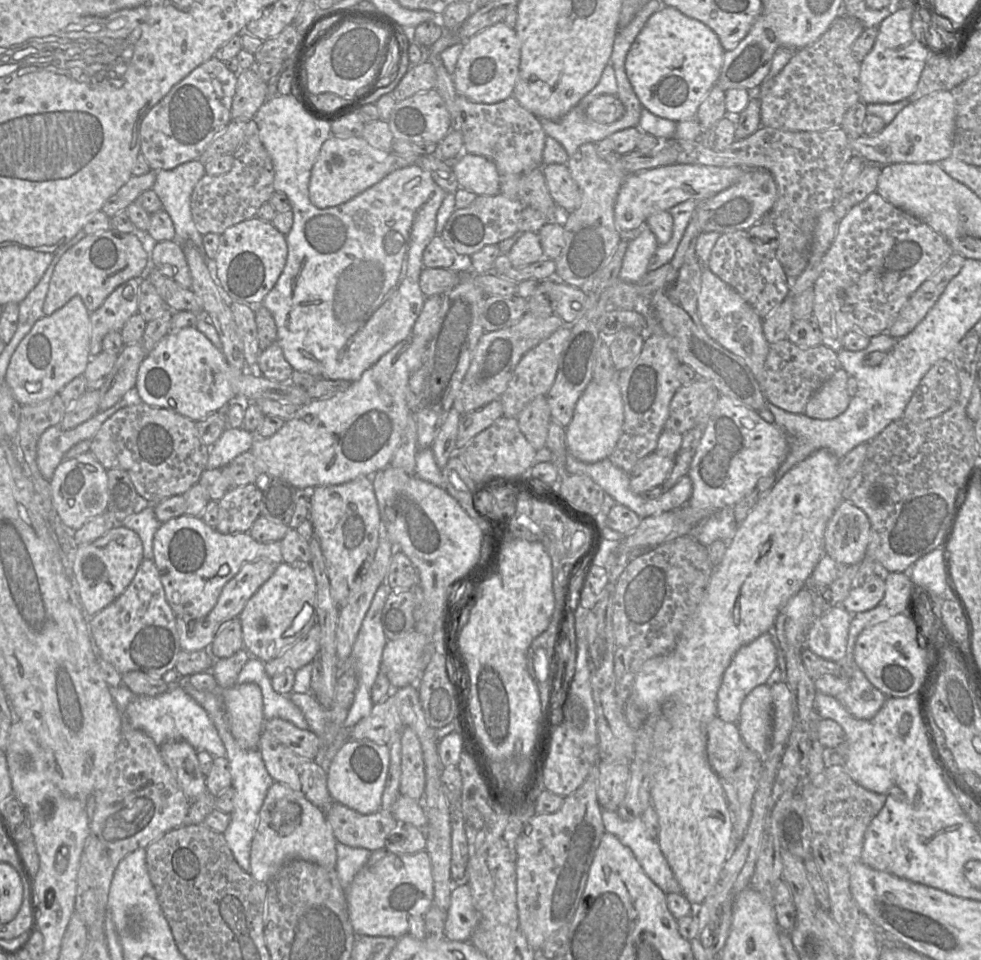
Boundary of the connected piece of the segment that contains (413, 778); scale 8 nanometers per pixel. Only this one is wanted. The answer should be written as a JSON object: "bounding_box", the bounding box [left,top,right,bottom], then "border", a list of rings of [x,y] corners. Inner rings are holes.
{"bounding_box":[400,727,425,801],"border":[[[404,727],[401,733],[400,795],[419,801],[425,786],[425,764],[420,740],[410,727]]]}

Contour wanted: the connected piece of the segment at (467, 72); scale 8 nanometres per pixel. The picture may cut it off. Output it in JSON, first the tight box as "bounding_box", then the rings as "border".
{"bounding_box":[452,21,520,104],"border":[[[503,21],[491,25],[463,42],[452,81],[458,95],[470,101],[494,104],[513,97],[520,65],[520,40],[514,28]]]}

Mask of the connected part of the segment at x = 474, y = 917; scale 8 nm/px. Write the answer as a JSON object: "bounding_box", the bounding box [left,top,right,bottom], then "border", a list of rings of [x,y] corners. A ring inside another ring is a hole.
{"bounding_box":[444,884,479,941],"border":[[[467,884],[455,885],[446,911],[444,936],[453,941],[469,941],[479,922],[479,913],[473,905]]]}

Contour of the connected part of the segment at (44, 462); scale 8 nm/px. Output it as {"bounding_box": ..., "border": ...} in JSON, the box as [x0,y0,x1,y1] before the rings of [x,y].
{"bounding_box":[37,425,66,481],"border":[[[58,425],[52,426],[42,433],[38,441],[37,465],[42,476],[49,481],[57,466],[66,458],[66,453],[58,448],[60,434]]]}

